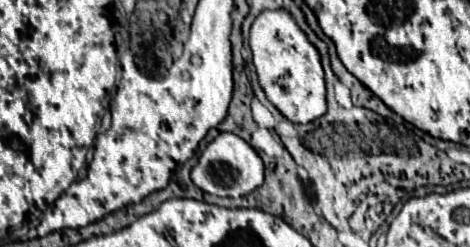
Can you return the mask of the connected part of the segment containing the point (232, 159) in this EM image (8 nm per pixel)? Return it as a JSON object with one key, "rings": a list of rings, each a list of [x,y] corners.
{"rings":[[[222,132],[222,134],[218,134],[218,138],[214,142],[210,142],[206,146],[198,164],[192,168],[190,176],[192,176],[192,182],[208,194],[240,198],[240,196],[250,194],[254,188],[262,186],[264,162],[246,140],[242,140],[240,136],[236,136],[232,132]]]}

